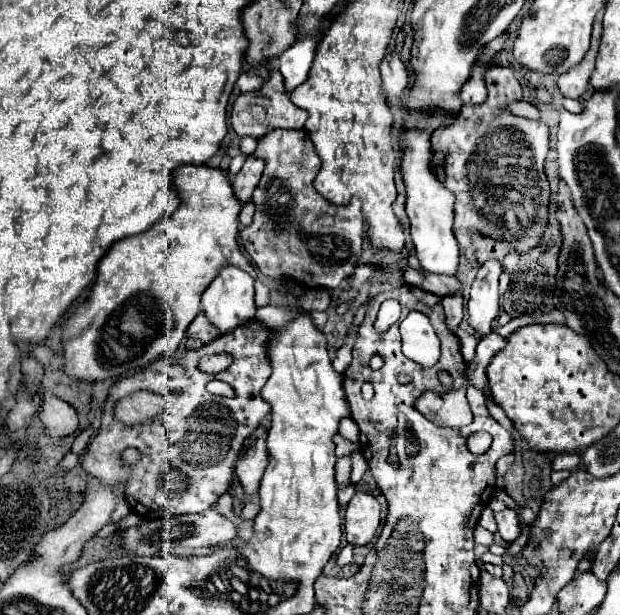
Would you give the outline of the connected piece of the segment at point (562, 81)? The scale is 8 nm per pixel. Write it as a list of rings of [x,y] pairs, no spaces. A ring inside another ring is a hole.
[[[594,21],[592,45],[590,45],[586,57],[584,57],[576,67],[572,67],[568,73],[560,75],[558,87],[560,87],[560,91],[562,91],[564,97],[578,99],[578,97],[586,91],[586,87],[588,87],[588,77],[590,77],[592,71],[594,71],[594,59],[596,59],[598,45],[600,45],[600,33],[602,33],[602,21]]]

